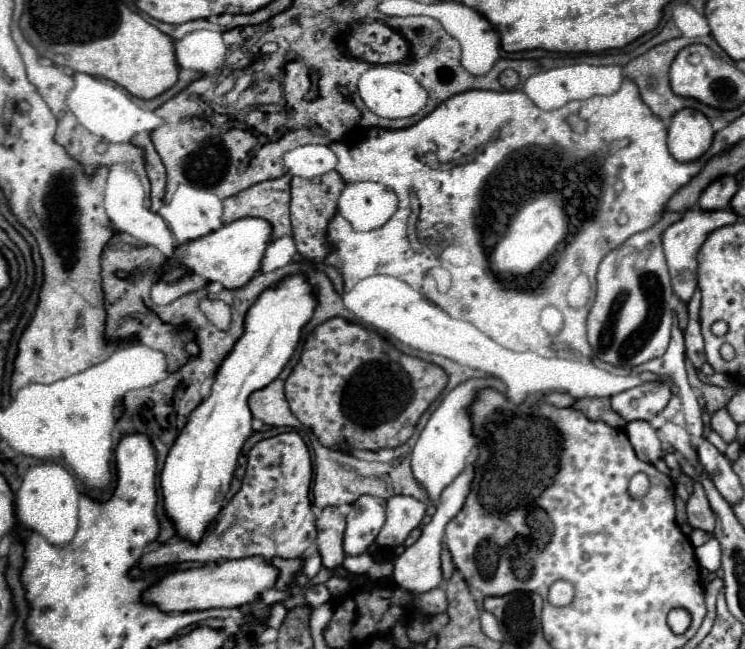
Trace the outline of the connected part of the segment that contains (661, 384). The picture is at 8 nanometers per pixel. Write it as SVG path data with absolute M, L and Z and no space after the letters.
M649 381L615 395L611 407L625 421L651 421L667 407L671 395L671 387L665 381Z

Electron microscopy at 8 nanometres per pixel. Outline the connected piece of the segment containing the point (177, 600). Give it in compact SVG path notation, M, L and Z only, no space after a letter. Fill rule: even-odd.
M263 557L207 563L203 567L167 573L149 589L145 589L145 593L141 593L141 601L149 601L149 605L157 605L159 609L165 609L165 613L197 611L197 609L213 609L213 607L241 607L257 601L263 591L275 585L275 579L277 579L277 569L271 567Z

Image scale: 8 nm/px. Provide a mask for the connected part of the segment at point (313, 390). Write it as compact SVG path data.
M333 317L313 329L301 361L285 381L293 415L313 429L329 449L379 451L403 445L419 417L447 385L447 373L433 363L397 351L377 331Z

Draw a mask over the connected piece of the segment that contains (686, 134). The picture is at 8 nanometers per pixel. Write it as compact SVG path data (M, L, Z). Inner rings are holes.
M681 109L671 117L667 147L677 161L695 161L711 145L713 135L715 131L701 111Z

